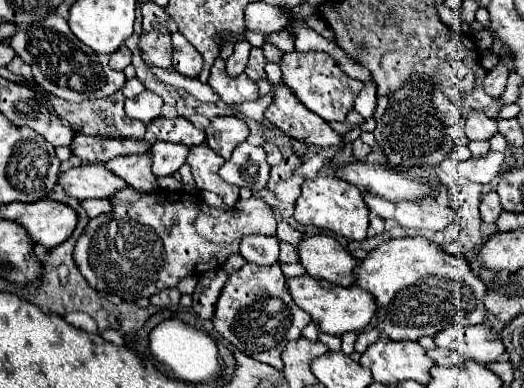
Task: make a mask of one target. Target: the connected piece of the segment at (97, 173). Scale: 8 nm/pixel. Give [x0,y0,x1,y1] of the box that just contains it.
[59,165,127,199]

